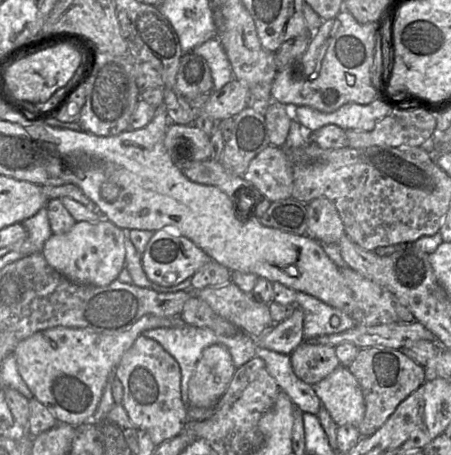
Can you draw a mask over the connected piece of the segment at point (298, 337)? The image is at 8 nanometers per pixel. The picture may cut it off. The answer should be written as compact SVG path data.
M296 306L293 314L265 333L252 336L256 347L290 355L304 341L304 312Z

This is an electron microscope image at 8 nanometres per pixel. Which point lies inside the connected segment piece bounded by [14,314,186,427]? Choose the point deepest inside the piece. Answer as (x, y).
(66, 369)

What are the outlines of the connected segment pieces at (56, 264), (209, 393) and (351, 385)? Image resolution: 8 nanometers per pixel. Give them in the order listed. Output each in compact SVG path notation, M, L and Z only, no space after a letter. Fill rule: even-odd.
M111 221L76 222L64 234L52 234L45 242L42 255L55 270L69 280L85 285L107 286L117 279L125 267L125 231Z
M222 344L206 347L190 378L188 407L213 408L227 390L236 367Z
M339 366L326 378L311 385L338 426L351 424L356 428L365 415L362 389L347 367Z

